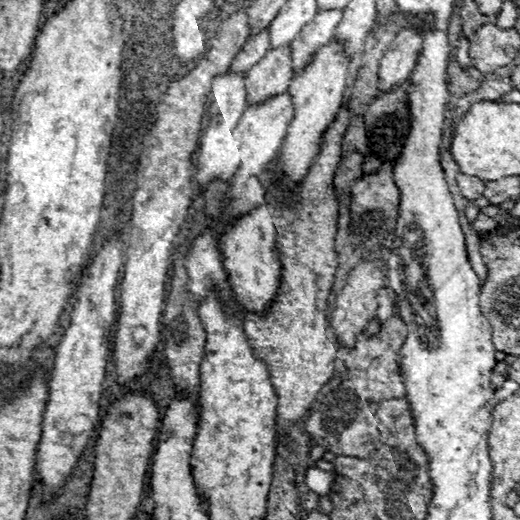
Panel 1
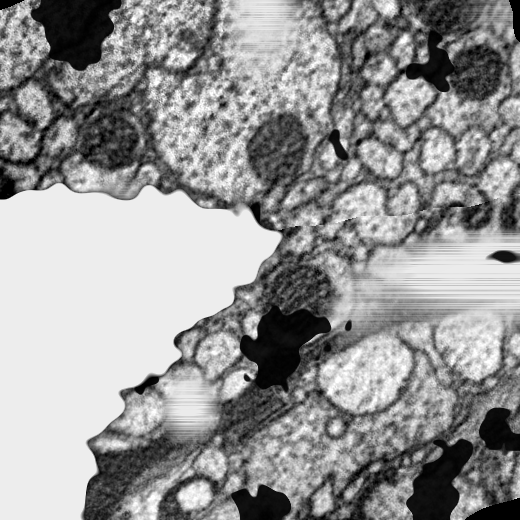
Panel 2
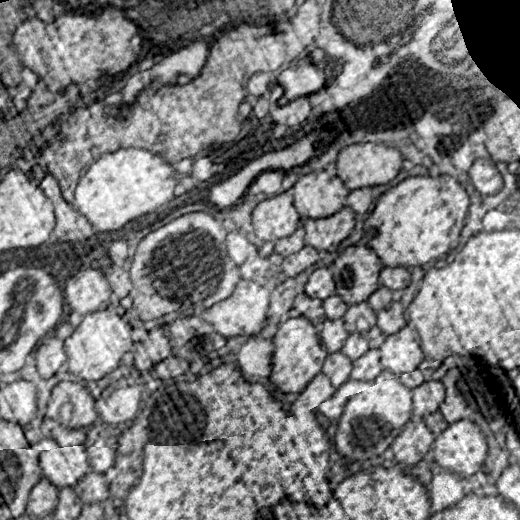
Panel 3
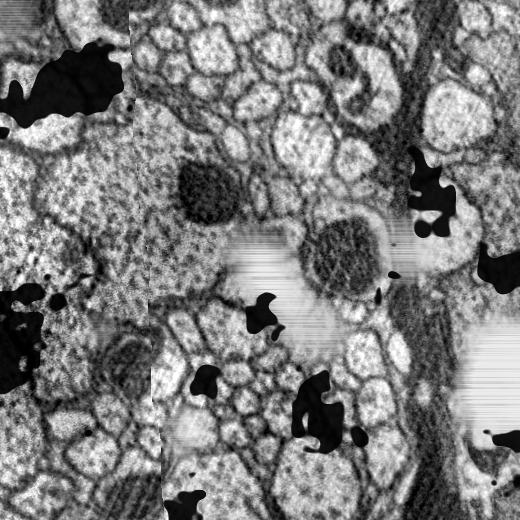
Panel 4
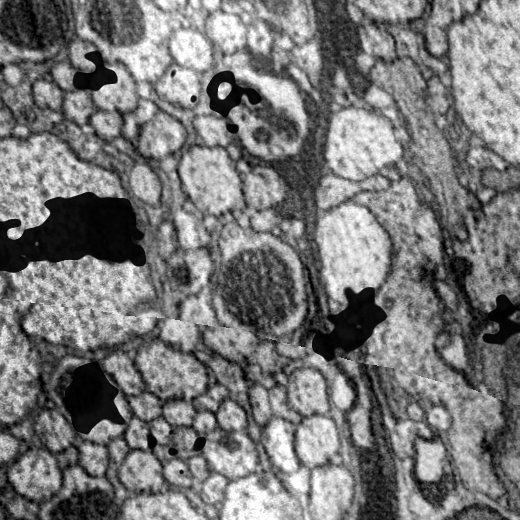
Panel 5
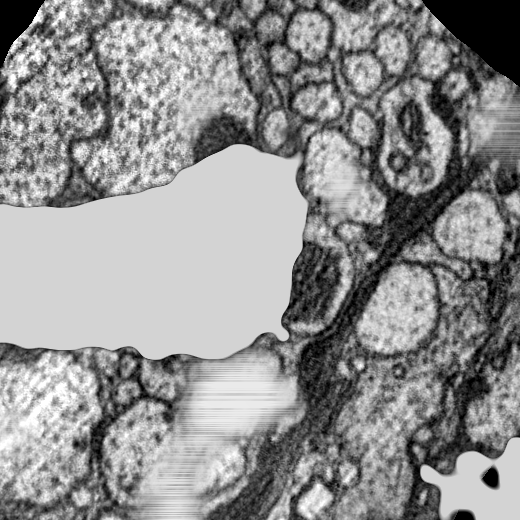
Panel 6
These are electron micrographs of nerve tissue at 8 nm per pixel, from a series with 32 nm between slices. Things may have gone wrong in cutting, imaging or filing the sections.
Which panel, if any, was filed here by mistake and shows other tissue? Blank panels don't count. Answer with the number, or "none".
1

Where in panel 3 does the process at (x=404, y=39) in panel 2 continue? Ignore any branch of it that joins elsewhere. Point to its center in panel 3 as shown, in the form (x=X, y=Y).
(x=70, y=504)

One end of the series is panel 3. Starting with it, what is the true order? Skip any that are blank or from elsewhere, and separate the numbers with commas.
3, 5, 6, 4, 2

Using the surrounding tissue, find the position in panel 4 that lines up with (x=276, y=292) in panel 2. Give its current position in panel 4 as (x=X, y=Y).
(x=333, y=276)

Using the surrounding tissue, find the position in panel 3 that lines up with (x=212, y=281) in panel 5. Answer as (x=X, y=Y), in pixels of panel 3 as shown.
(x=192, y=312)

